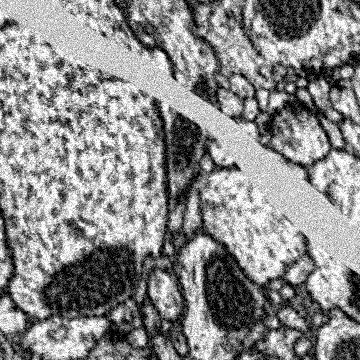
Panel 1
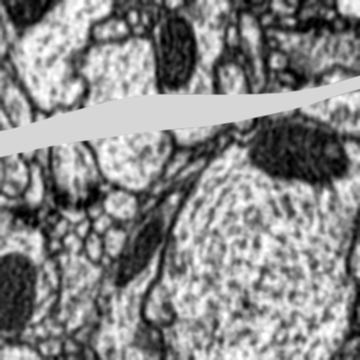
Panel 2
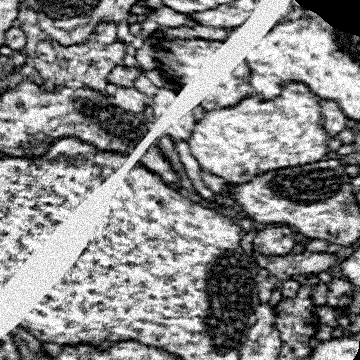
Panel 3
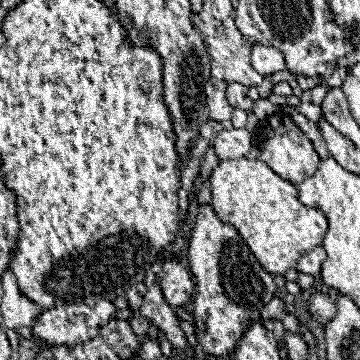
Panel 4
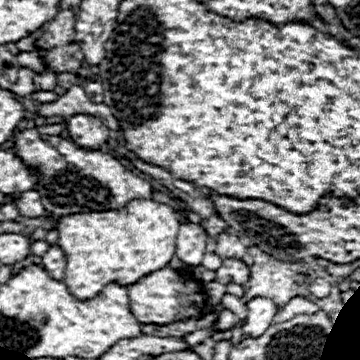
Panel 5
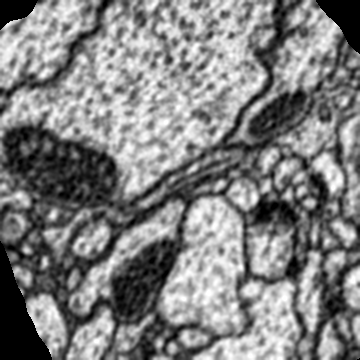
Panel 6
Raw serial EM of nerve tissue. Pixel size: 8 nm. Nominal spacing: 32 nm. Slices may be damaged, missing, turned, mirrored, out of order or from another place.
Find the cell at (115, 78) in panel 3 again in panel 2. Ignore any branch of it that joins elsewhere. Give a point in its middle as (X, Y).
(93, 243)

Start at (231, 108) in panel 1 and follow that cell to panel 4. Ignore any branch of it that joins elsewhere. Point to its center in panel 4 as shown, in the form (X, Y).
(221, 111)

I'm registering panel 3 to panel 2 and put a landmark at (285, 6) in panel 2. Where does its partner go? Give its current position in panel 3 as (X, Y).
(338, 296)

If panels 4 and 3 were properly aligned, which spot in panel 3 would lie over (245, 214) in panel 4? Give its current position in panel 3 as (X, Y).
(252, 156)

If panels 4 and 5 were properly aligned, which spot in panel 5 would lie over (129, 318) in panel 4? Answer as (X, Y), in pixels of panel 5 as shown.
(76, 74)

